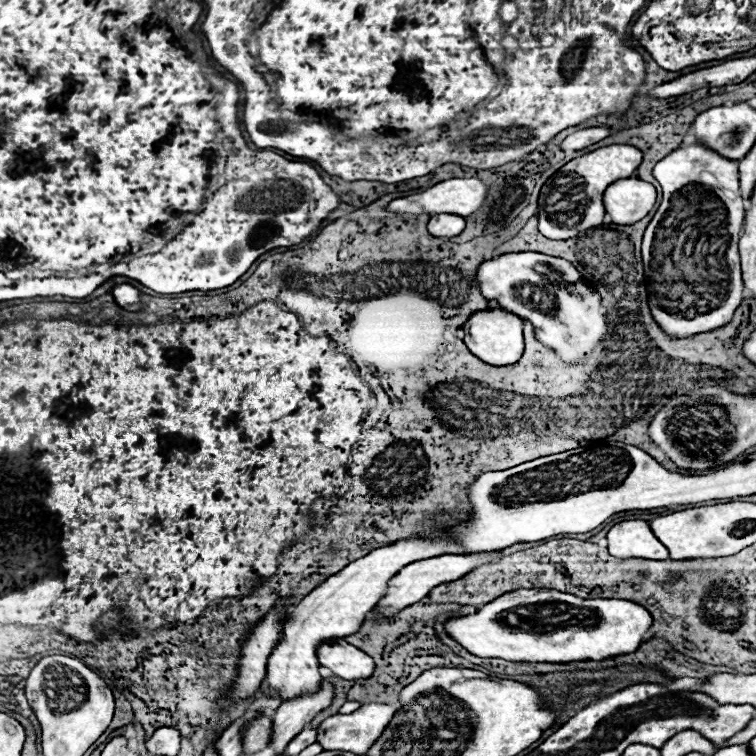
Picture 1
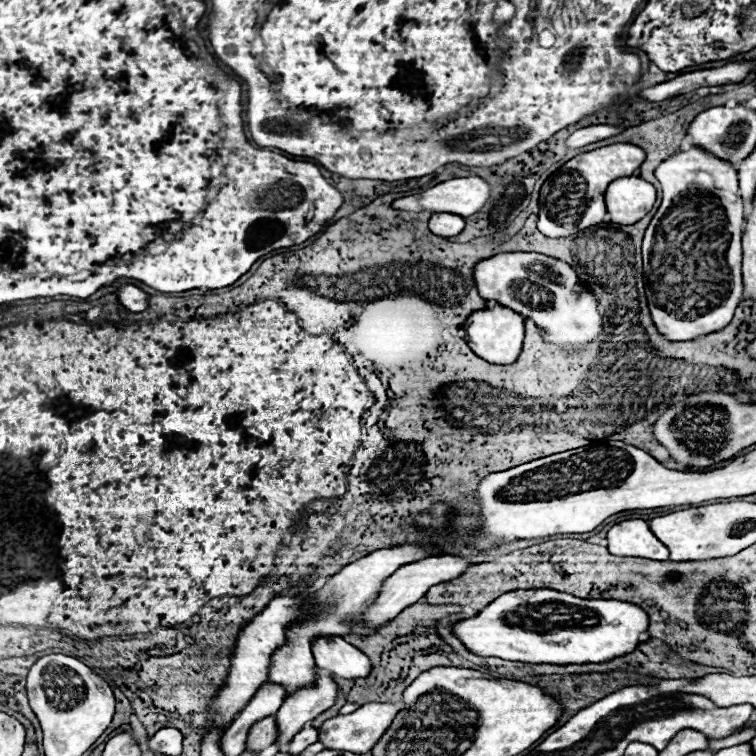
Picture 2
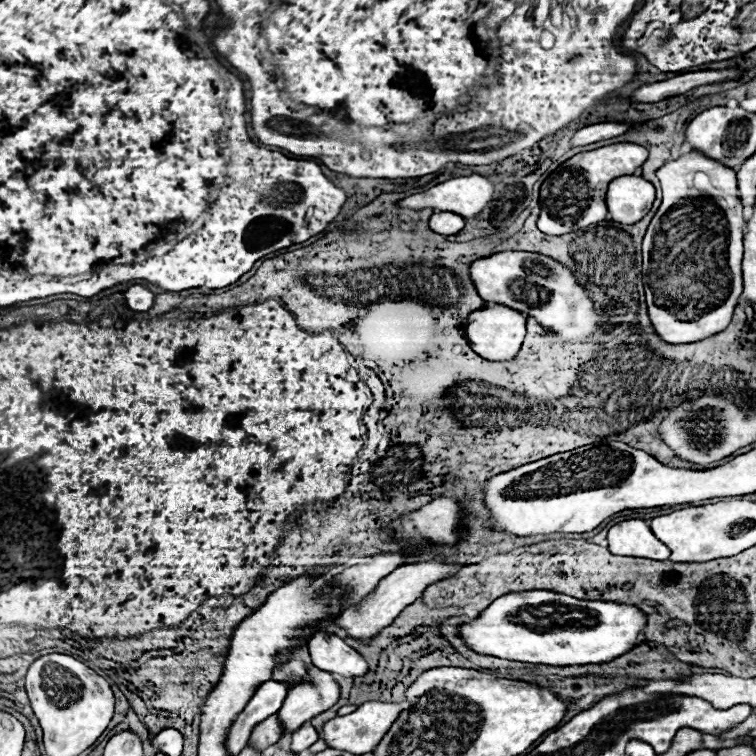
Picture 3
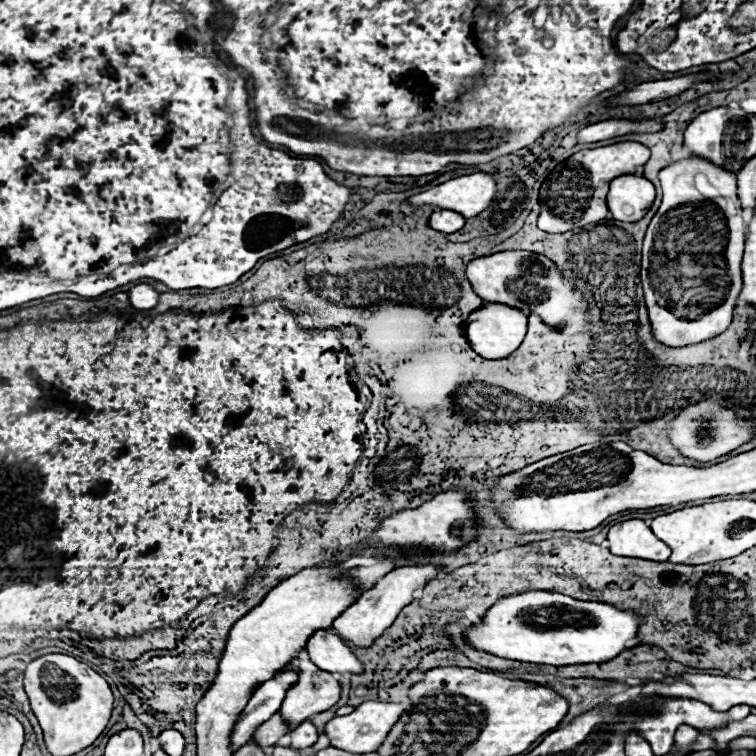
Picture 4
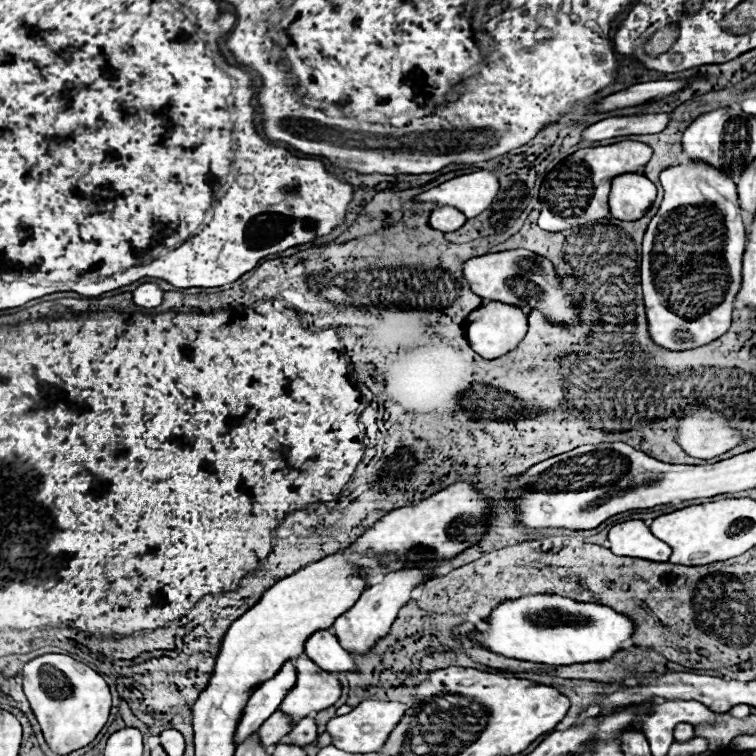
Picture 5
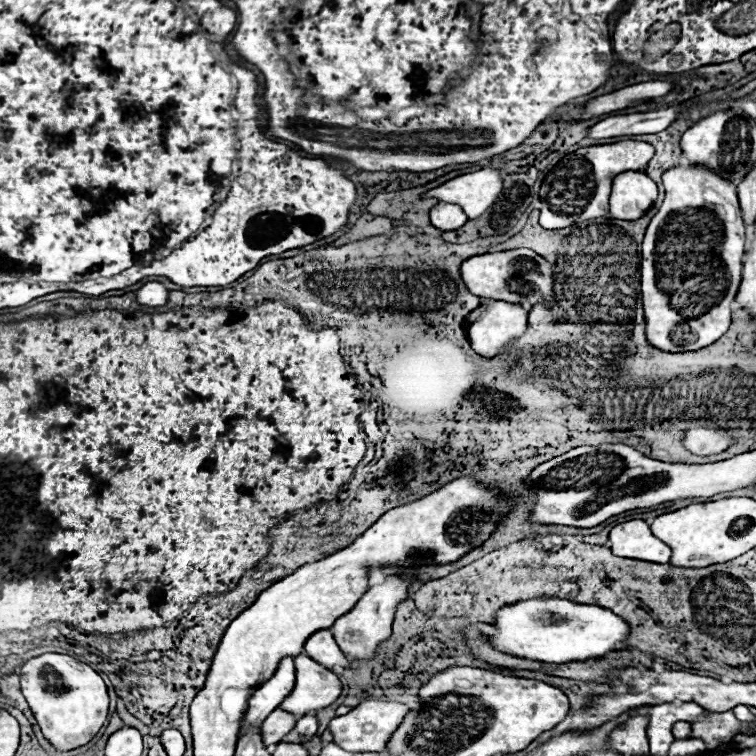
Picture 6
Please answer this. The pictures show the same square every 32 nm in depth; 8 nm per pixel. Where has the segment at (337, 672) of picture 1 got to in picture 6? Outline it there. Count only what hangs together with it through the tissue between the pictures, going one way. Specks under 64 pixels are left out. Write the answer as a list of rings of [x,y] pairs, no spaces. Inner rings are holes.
[[[320,630],[320,632],[312,634],[306,640],[304,648],[306,648],[306,654],[312,656],[312,660],[322,664],[324,668],[330,668],[332,672],[352,668],[352,662],[348,658],[344,658],[344,652],[336,644],[336,640],[334,640],[330,630]]]

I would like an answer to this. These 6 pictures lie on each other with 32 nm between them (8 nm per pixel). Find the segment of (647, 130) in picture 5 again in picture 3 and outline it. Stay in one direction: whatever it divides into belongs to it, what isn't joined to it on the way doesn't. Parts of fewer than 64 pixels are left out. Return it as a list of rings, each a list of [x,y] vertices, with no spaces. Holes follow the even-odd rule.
[[[614,122],[592,124],[592,126],[586,126],[586,128],[580,128],[572,136],[570,144],[572,146],[586,146],[586,144],[592,144],[592,142],[598,142],[598,140],[608,140],[608,138],[614,138],[614,136],[620,136],[620,134],[628,132],[628,128],[634,128],[634,126],[614,124]]]

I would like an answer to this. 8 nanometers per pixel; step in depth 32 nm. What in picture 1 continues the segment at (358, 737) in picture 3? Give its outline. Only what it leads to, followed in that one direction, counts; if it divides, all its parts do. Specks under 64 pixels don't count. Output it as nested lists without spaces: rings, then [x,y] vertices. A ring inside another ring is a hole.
[[[364,704],[358,710],[350,714],[334,714],[326,718],[316,730],[318,730],[318,740],[324,750],[344,750],[352,754],[366,754],[368,748],[376,742],[376,738],[382,734],[386,724],[392,720],[394,712],[400,708],[400,704]]]

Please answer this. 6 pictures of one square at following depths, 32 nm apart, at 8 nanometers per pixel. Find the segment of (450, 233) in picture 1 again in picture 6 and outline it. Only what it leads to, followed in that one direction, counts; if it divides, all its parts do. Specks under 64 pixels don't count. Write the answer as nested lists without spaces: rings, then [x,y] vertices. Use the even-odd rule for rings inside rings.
[[[436,204],[430,210],[430,222],[442,232],[462,228],[468,222],[468,216],[456,204]]]

